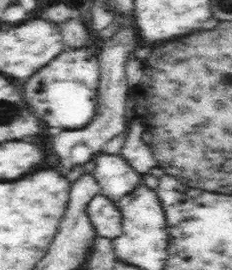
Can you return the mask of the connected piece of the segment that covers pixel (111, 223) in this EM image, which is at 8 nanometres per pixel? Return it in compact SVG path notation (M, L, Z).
M101 193L87 203L86 213L97 235L114 239L122 233L119 206Z

